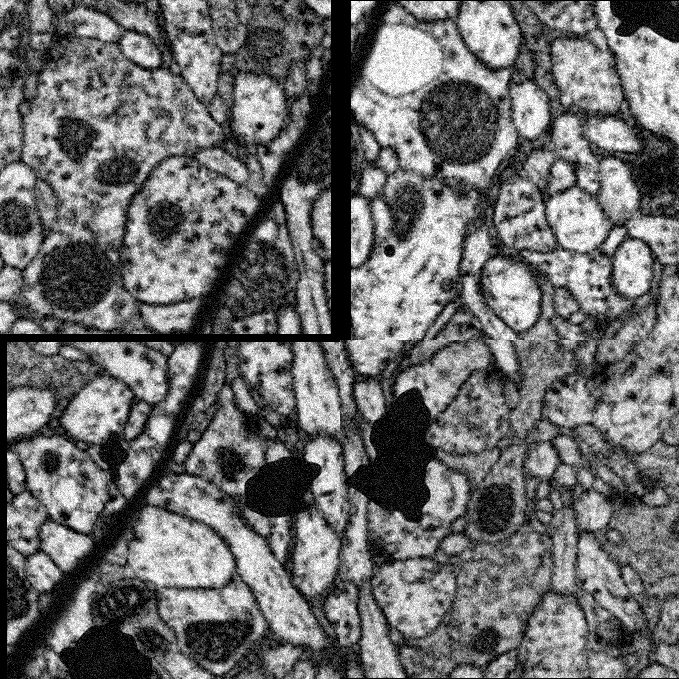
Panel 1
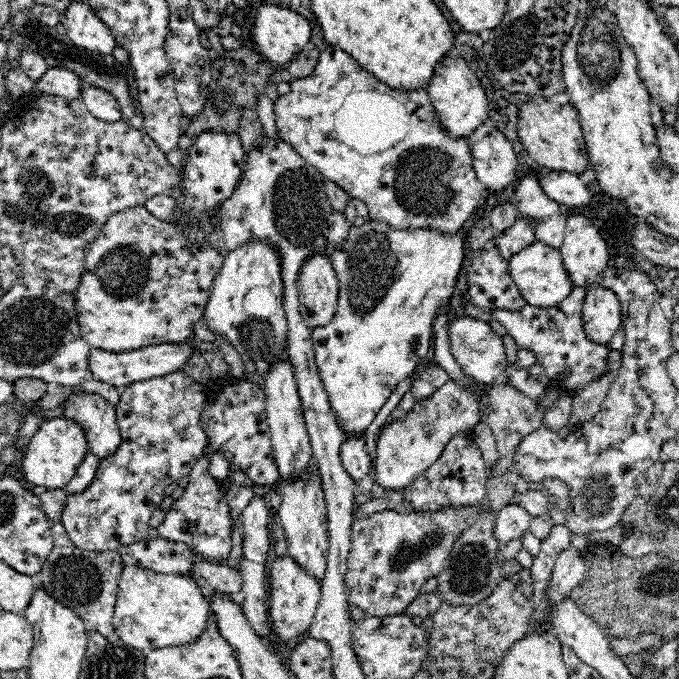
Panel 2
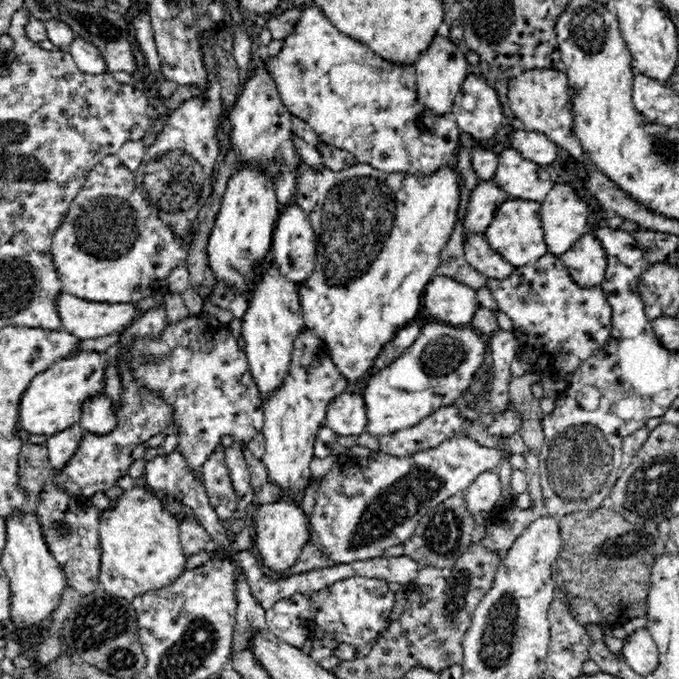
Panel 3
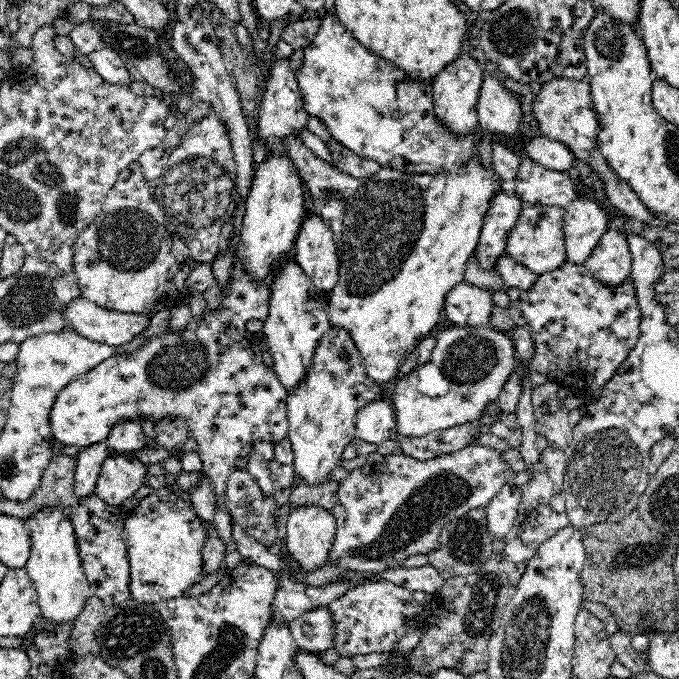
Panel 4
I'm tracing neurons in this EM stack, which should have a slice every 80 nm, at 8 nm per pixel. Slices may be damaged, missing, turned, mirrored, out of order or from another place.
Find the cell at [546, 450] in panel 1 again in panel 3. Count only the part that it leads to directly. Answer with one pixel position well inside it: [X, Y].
[481, 497]

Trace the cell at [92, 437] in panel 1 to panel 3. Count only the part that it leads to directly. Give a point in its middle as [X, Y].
[53, 402]

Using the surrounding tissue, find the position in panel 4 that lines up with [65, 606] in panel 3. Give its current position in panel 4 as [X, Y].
[92, 618]

